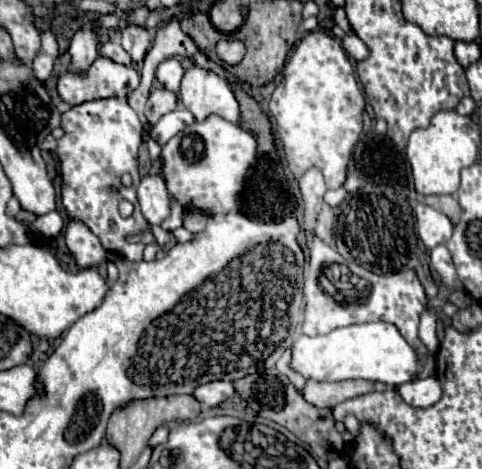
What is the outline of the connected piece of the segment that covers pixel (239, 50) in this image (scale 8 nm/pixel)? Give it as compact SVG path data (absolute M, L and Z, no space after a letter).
M220 40L216 44L216 53L220 60L234 66L244 58L244 44L240 40Z

